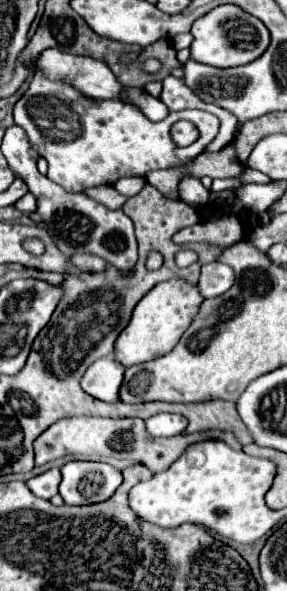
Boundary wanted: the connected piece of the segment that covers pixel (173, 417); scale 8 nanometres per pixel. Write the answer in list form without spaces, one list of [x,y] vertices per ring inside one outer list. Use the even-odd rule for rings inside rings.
[[[156,414],[146,420],[146,428],[152,436],[174,436],[180,434],[184,426],[180,414]]]

